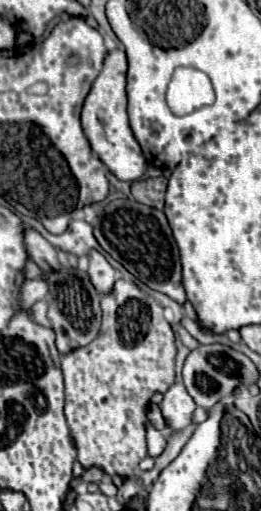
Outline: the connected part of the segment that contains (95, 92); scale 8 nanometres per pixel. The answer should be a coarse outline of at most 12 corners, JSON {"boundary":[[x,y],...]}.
{"boundary":[[105,57],[81,111],[91,149],[121,181],[147,161],[129,127],[127,57]]}

